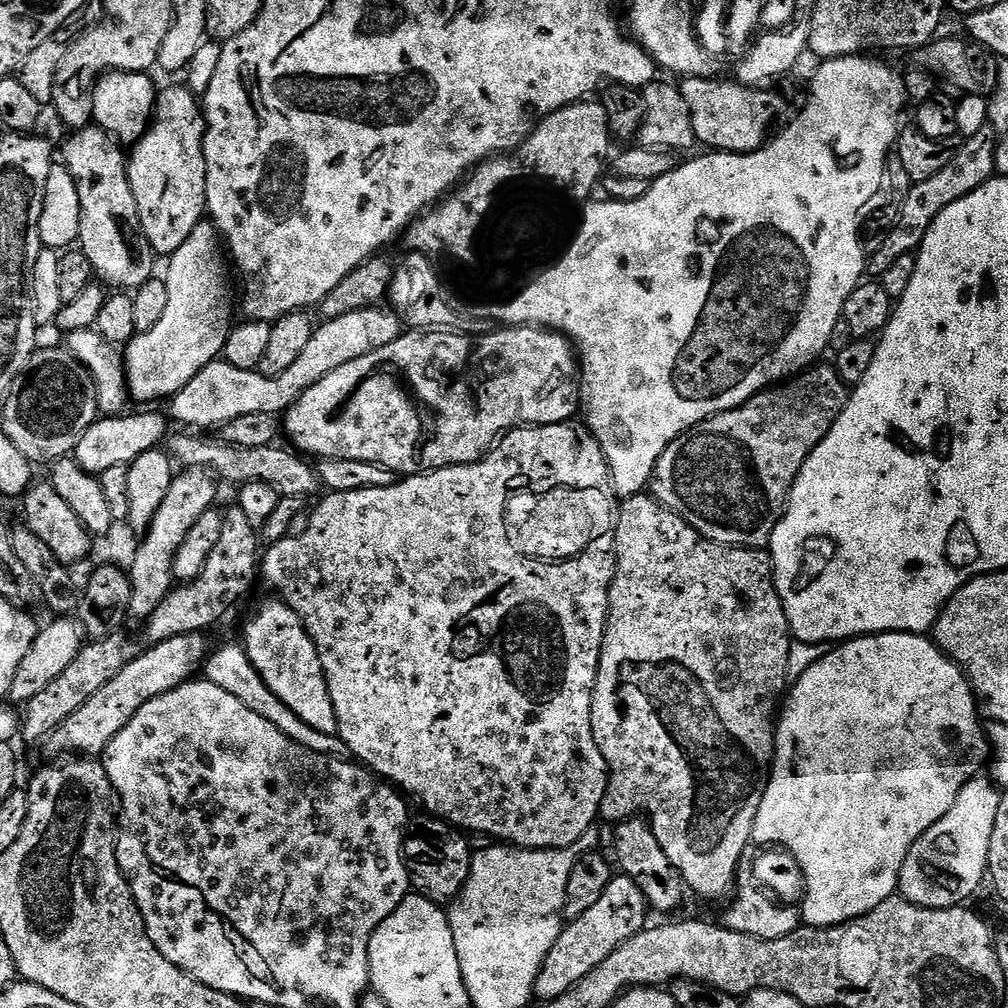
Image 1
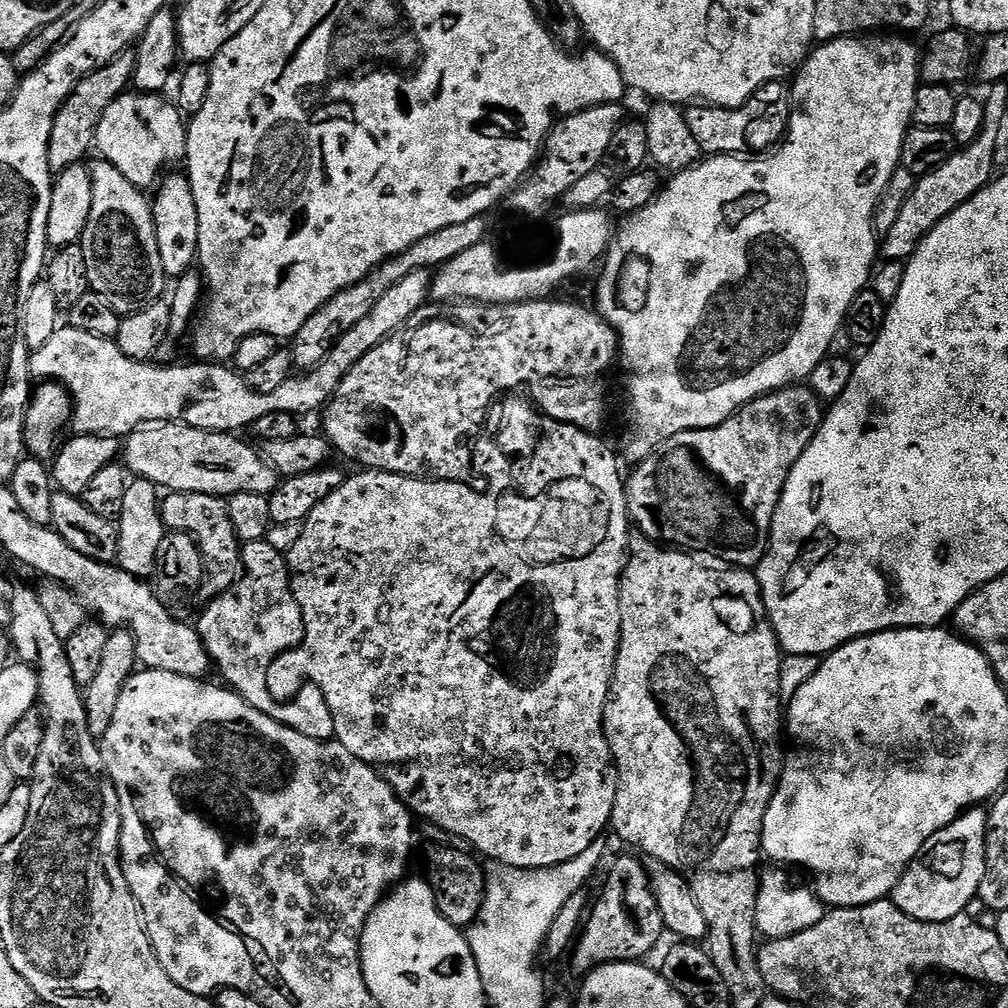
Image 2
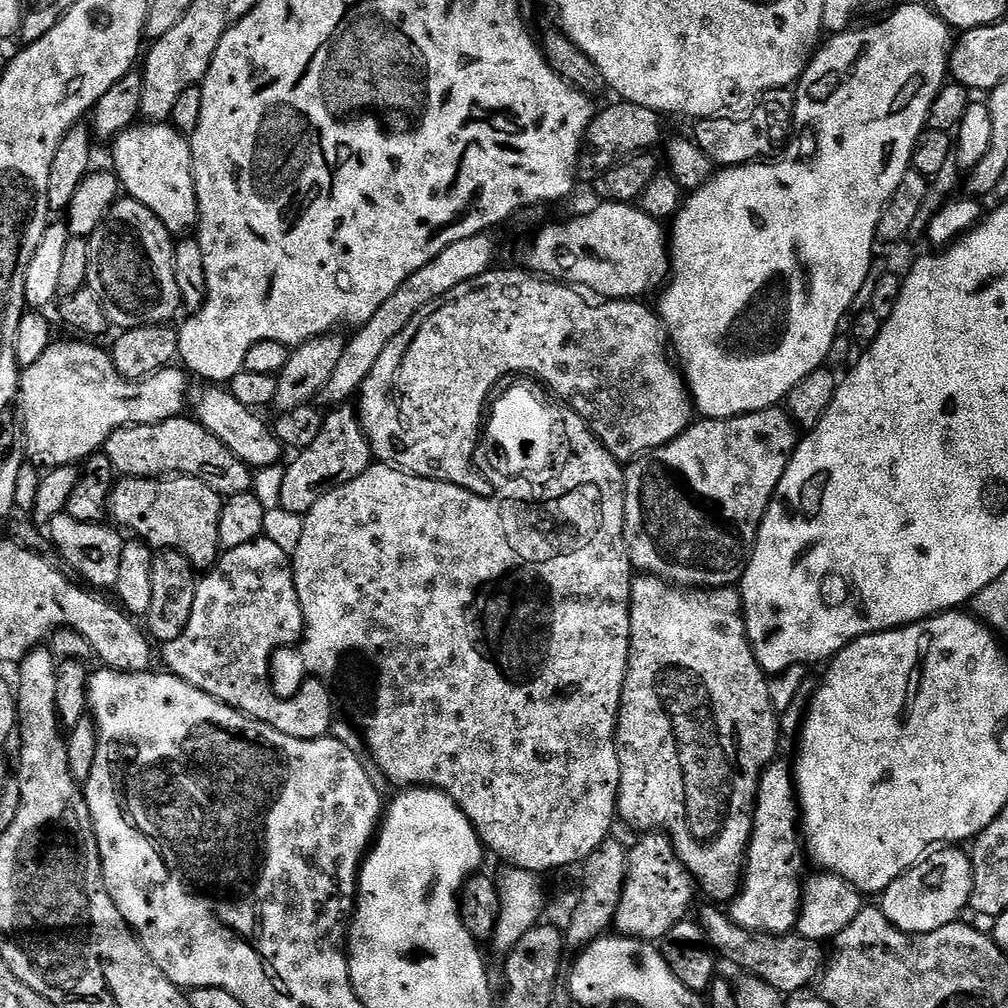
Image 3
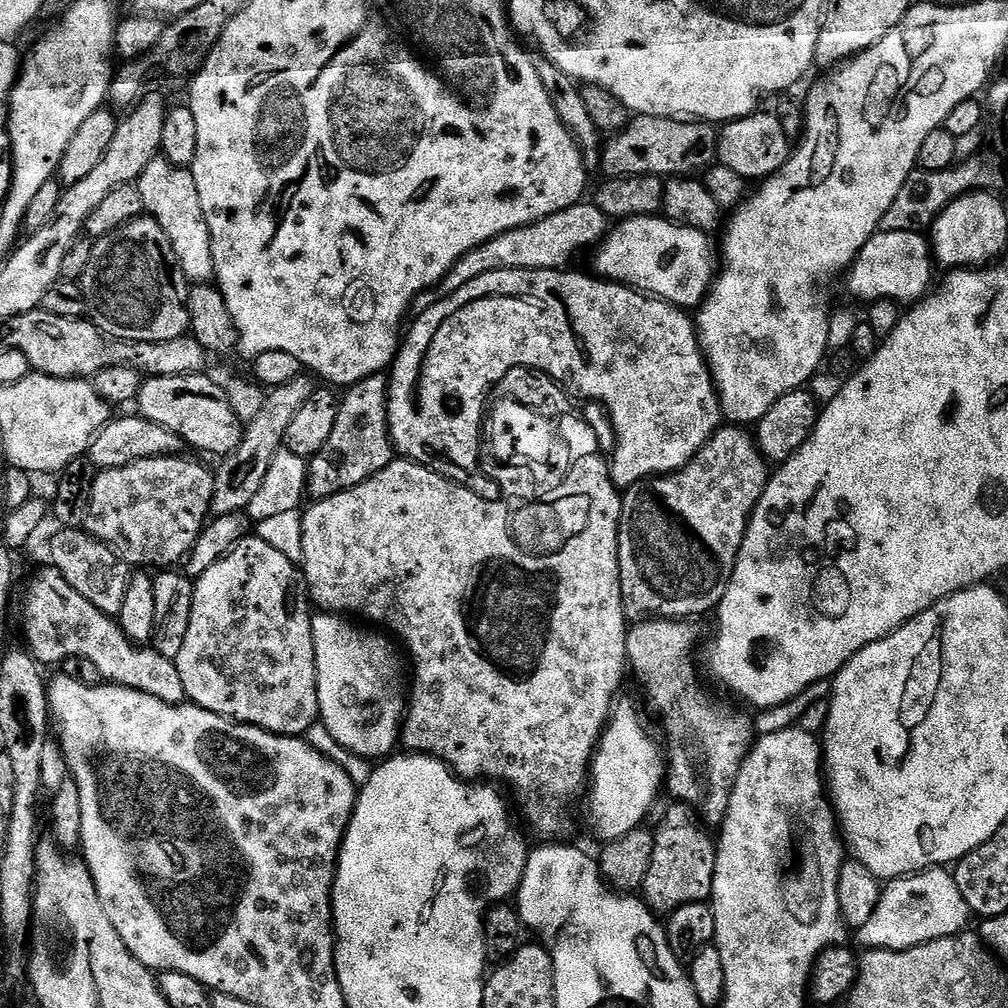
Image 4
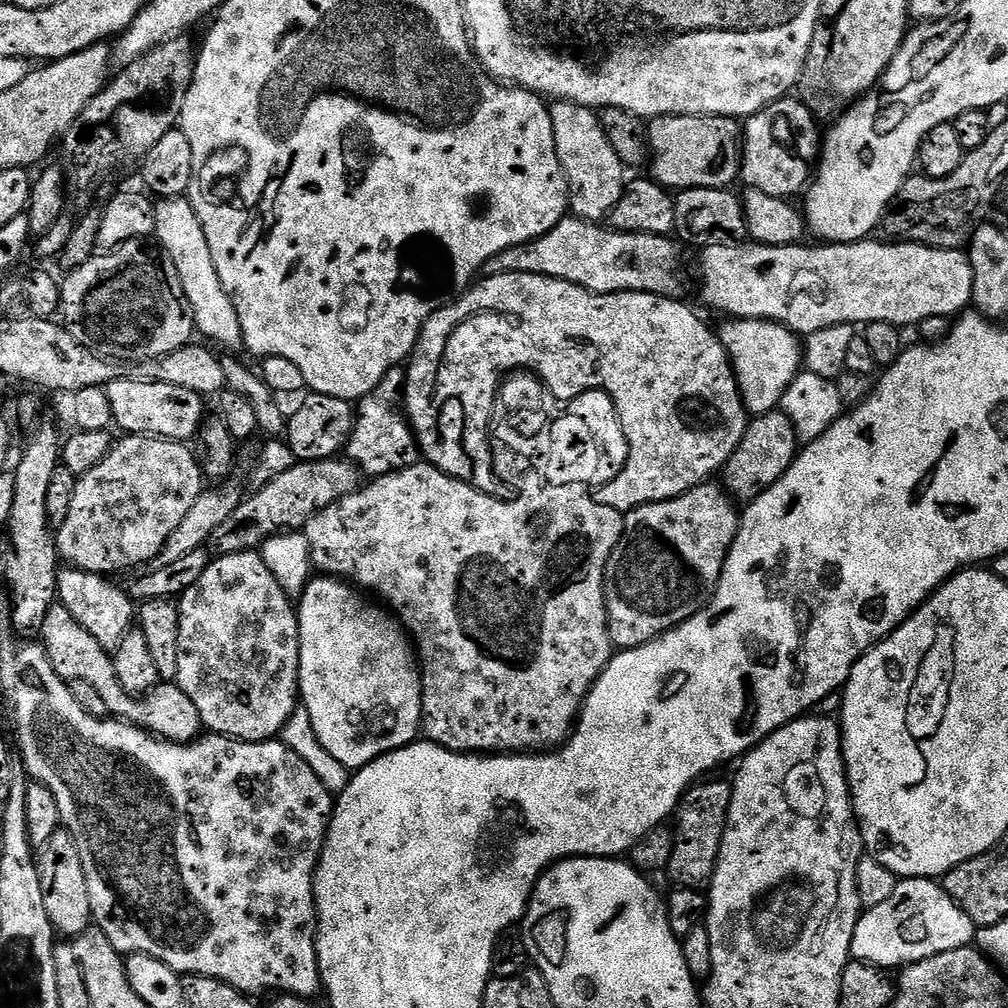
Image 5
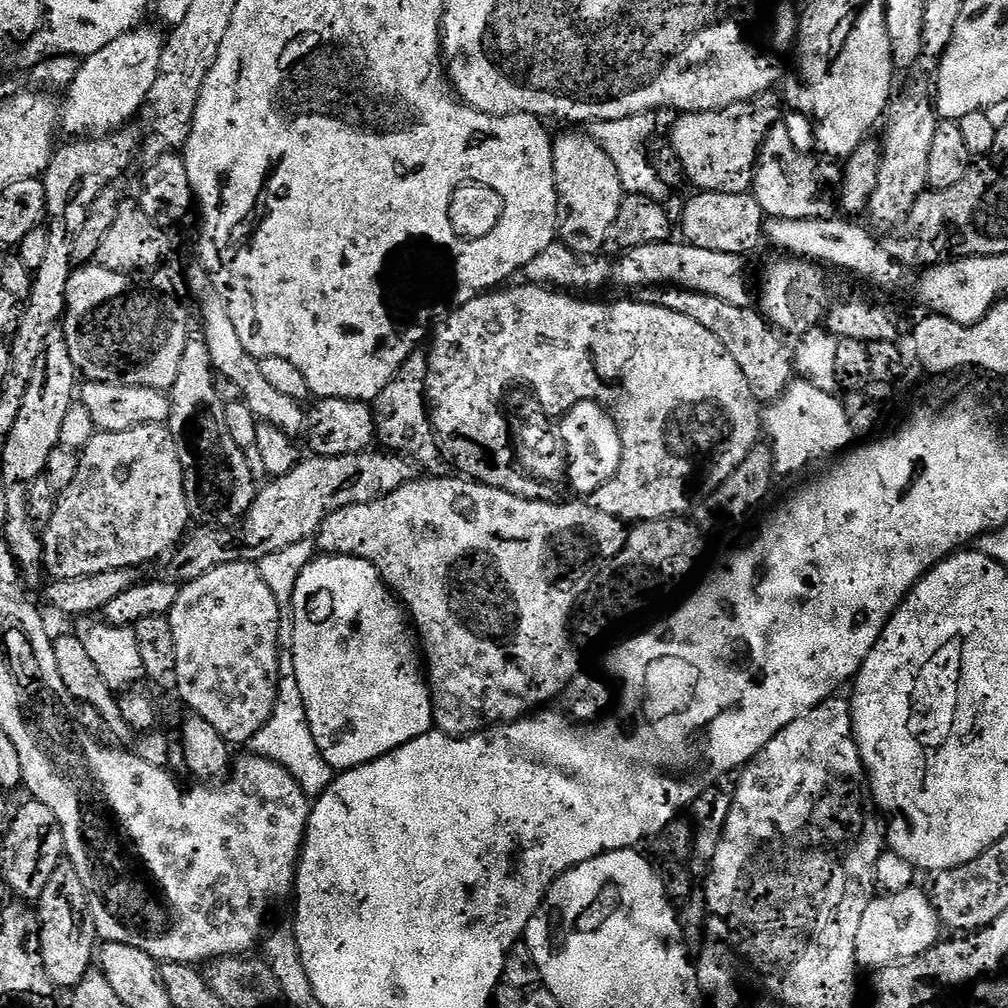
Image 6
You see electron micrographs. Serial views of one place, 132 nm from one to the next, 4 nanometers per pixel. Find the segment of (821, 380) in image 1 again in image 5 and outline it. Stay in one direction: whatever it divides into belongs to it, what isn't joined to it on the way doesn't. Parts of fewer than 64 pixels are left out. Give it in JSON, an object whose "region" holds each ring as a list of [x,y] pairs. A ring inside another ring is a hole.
{"region":[[[705,482],[678,498],[643,504],[625,515],[622,538],[618,546],[614,546],[604,571],[608,633],[617,649],[637,648],[660,639],[671,628],[689,620],[712,599],[728,552],[740,533],[741,513],[738,508],[736,512],[735,507],[732,497],[719,483]]]}

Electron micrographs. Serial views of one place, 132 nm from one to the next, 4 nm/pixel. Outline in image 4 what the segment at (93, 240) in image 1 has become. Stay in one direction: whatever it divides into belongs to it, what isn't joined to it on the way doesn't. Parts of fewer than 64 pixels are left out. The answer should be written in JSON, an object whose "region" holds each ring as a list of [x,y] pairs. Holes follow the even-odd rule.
{"region":[[[147,214],[110,234],[99,237],[92,244],[90,262],[86,262],[86,270],[78,283],[84,295],[87,319],[91,320],[103,336],[129,343],[162,343],[183,336],[189,331],[190,282],[182,274],[174,258],[170,238],[162,234],[162,226],[158,226],[158,222]]]}

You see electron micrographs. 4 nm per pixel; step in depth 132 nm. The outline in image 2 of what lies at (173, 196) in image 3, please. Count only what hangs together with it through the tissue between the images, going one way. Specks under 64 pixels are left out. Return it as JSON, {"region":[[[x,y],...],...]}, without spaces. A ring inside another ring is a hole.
{"region":[[[129,90],[110,102],[102,122],[98,122],[95,151],[141,190],[155,189],[165,175],[164,167],[179,160],[181,163],[188,154],[188,124],[179,107],[164,98],[160,94]]]}

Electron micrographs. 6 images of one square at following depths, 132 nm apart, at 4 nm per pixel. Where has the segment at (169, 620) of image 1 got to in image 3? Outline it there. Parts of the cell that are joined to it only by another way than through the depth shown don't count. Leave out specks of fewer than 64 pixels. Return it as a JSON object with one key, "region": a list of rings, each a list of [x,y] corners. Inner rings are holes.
{"region":[[[120,478],[112,489],[108,516],[113,525],[119,526],[125,533],[132,532],[128,534],[135,539],[149,546],[181,552],[193,568],[207,570],[214,567],[222,555],[218,522],[223,509],[221,496],[198,478]]]}

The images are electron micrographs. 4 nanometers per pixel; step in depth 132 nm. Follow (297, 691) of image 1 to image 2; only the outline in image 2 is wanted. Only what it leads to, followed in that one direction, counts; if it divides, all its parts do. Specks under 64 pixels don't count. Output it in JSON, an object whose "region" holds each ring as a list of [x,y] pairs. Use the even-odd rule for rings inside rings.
{"region":[[[267,538],[250,542],[243,545],[240,567],[242,571],[237,575],[235,584],[231,584],[225,592],[211,597],[212,601],[205,606],[204,613],[200,616],[200,624],[198,623],[198,631],[204,639],[208,655],[212,657],[218,668],[220,664],[221,678],[219,679],[247,704],[254,706],[262,714],[274,718],[278,723],[285,724],[287,728],[298,730],[298,734],[306,734],[306,738],[331,741],[336,735],[334,714],[330,714],[326,694],[322,694],[317,684],[305,684],[293,700],[283,702],[274,699],[268,689],[268,671],[276,657],[290,651],[291,648],[298,648],[304,640],[304,619],[292,589],[285,553],[274,550],[274,546],[270,546]]]}

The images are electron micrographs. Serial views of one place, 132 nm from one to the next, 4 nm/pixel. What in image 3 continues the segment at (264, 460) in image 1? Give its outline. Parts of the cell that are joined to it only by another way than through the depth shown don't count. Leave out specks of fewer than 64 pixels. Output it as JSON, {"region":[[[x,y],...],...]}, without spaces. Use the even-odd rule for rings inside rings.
{"region":[[[181,414],[163,420],[157,424],[134,424],[131,428],[120,428],[105,442],[102,455],[110,458],[112,469],[124,478],[163,478],[165,476],[189,476],[206,482],[221,498],[237,496],[243,492],[253,491],[253,469],[243,464],[233,452],[219,444],[205,428],[201,428],[195,419]]]}

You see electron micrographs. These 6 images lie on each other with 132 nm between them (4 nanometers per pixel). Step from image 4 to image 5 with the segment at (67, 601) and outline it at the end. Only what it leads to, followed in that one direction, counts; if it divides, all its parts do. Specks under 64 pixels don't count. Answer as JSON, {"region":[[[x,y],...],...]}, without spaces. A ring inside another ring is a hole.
{"region":[[[57,602],[50,614],[46,614],[46,622],[38,636],[56,673],[66,682],[90,682],[90,686],[94,686],[94,690],[98,690],[99,696],[106,701],[109,717],[123,720],[125,724],[135,724],[145,732],[151,732],[162,740],[170,740],[173,744],[191,744],[201,735],[204,728],[202,718],[194,707],[194,702],[190,702],[190,698],[182,694],[175,682],[161,682],[141,697],[132,696],[122,690],[122,682],[118,682],[118,674],[114,674],[109,649],[103,648],[98,638],[90,638],[88,631],[74,619],[70,610],[66,610],[63,604]]]}

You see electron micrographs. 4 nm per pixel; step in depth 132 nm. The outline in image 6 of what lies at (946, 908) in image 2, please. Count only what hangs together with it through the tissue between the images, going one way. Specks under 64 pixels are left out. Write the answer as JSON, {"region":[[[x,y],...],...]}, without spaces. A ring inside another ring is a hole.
{"region":[[[913,886],[902,890],[902,894],[880,894],[872,899],[870,906],[866,906],[856,939],[856,962],[861,969],[879,970],[887,968],[889,964],[914,960],[941,939],[942,925],[929,893],[919,892],[918,889]]]}

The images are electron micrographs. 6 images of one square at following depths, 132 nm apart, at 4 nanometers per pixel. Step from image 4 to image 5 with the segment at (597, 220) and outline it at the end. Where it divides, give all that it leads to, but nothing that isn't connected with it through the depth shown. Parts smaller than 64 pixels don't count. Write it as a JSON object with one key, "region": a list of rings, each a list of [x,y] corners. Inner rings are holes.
{"region":[[[568,214],[537,240],[514,246],[486,262],[483,275],[496,276],[500,272],[538,274],[565,280],[598,294],[645,292],[680,298],[684,284],[676,277],[676,267],[680,264],[679,247],[681,245],[675,239],[667,236],[616,232],[603,223]]]}

